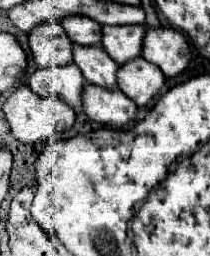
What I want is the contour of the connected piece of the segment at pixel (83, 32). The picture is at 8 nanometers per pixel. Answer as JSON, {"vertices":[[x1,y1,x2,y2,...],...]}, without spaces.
{"vertices":[[66,17,66,21,62,21,62,27,66,29,68,37,78,45,94,47,102,43,102,27,88,17]]}

